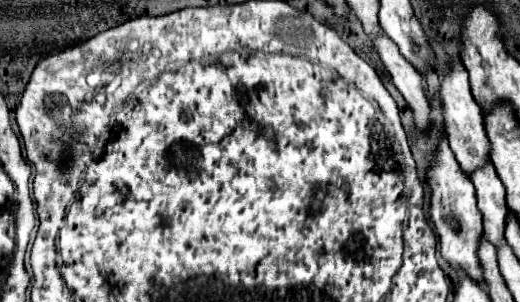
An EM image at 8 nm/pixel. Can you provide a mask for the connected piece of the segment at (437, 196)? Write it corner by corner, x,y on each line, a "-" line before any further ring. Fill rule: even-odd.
444,138
438,146
438,152
434,156
434,164
428,170
428,186
432,188
432,202
430,202
430,216
434,220
438,238
440,238
440,254
442,258
454,268
466,274
470,280
484,284
482,276
482,264
478,260
478,242
482,238
482,214
476,208
476,192
468,176
458,168
458,162
454,162
454,154
450,152
448,140

